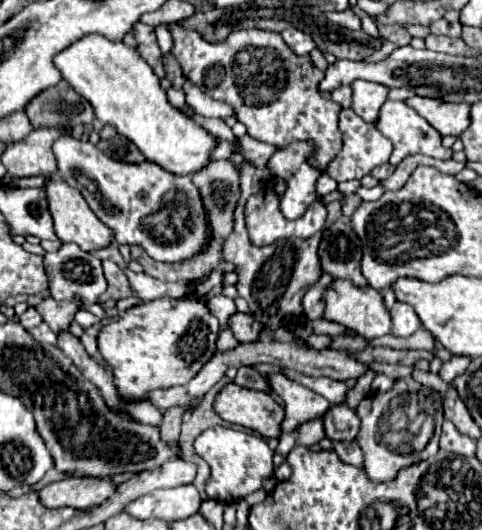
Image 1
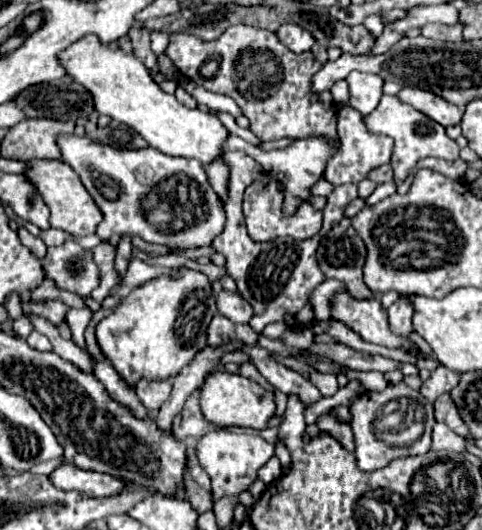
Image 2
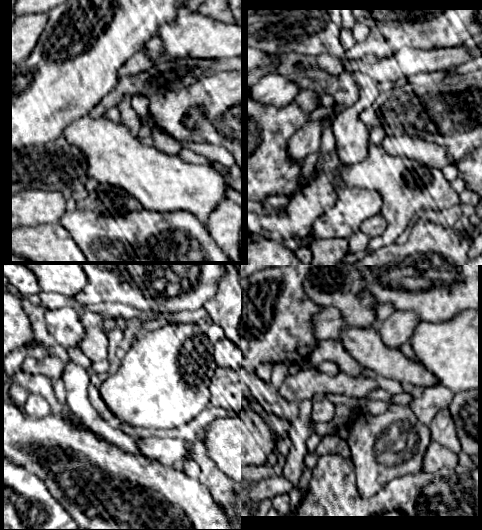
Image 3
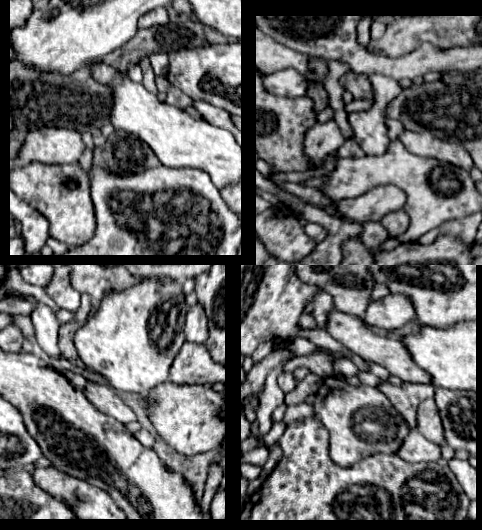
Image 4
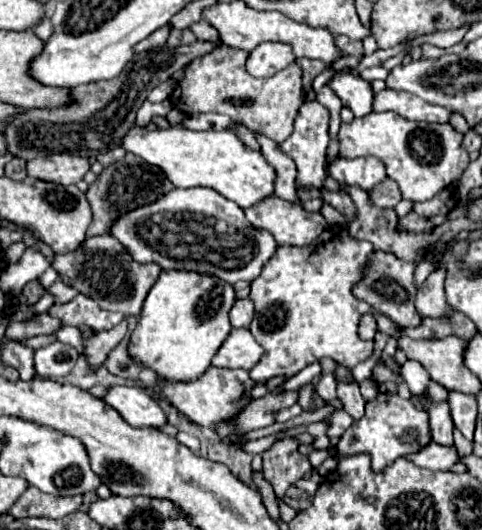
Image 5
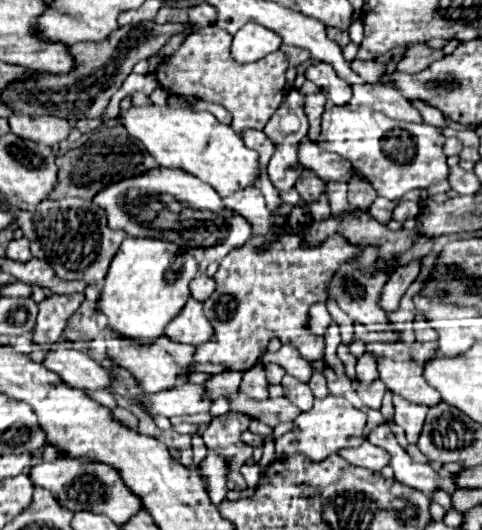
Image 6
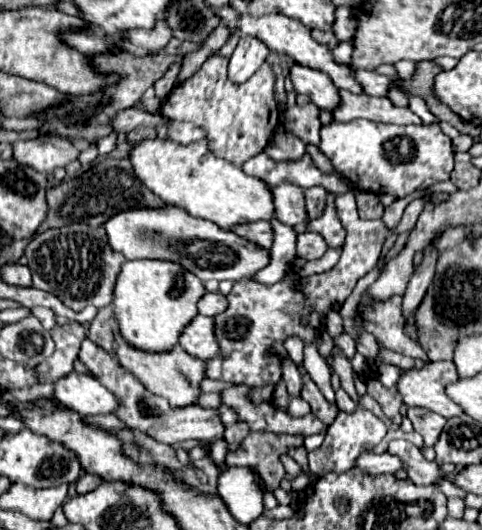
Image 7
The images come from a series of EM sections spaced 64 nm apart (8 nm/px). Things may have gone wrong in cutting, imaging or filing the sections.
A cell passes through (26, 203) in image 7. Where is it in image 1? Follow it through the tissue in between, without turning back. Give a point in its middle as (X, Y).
(75, 223)

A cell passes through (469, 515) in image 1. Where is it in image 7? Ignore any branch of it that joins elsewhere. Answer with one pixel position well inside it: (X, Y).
(350, 521)

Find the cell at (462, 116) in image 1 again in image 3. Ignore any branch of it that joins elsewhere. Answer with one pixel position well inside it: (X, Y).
(434, 156)

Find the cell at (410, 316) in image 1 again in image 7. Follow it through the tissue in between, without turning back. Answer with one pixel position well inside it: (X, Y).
(415, 292)

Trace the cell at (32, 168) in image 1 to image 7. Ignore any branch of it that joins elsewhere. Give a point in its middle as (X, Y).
(47, 156)

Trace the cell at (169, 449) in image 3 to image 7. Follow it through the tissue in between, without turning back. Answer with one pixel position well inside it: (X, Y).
(86, 393)

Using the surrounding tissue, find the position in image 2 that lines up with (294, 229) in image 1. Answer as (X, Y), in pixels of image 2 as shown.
(291, 230)

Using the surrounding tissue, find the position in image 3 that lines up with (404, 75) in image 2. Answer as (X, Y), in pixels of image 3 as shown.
(396, 122)

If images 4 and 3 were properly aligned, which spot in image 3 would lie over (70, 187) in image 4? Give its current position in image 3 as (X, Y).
(57, 240)

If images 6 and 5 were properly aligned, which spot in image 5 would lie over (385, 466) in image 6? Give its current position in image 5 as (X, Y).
(443, 464)

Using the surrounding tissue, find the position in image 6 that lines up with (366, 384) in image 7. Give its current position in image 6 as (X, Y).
(345, 370)

